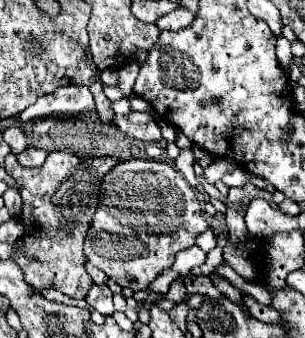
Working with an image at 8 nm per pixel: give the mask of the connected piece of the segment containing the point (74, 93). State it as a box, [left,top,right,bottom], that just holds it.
[18,85,95,124]

